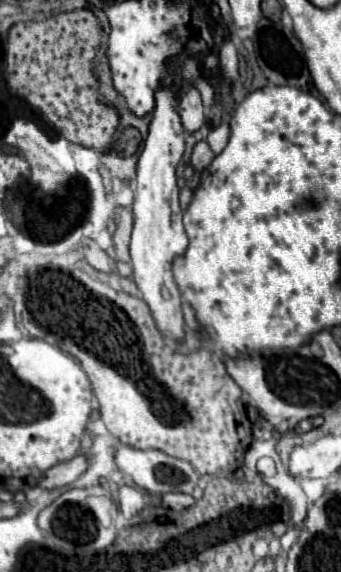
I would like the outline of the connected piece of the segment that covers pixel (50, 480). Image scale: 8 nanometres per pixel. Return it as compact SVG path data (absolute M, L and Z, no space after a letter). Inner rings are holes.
M76 456L76 458L68 460L68 462L62 462L62 464L52 466L52 468L40 478L38 486L48 488L48 490L68 486L68 484L72 484L86 468L88 468L86 458L84 458L84 456Z

